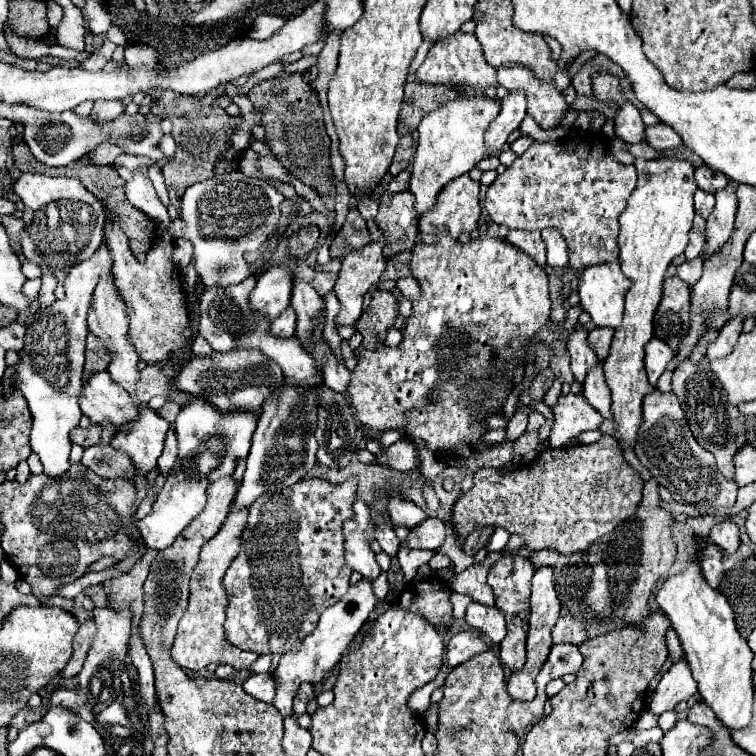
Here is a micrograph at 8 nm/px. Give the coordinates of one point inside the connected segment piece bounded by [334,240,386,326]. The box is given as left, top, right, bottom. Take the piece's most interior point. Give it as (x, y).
(360, 270)

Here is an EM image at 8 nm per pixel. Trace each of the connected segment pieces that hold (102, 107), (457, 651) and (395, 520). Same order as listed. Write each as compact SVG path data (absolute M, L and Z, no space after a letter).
M98 100L98 102L94 102L94 108L92 108L90 116L96 122L108 122L108 120L118 118L120 114L124 114L124 104L120 100L116 100L116 102Z
M476 630L458 632L450 638L446 646L446 658L448 658L448 664L454 668L486 650L488 650L488 644L482 640L482 636Z
M394 496L394 500L390 500L390 520L394 528L416 528L418 524L422 524L422 520L426 520L426 512L420 510L414 502L402 498L402 496Z

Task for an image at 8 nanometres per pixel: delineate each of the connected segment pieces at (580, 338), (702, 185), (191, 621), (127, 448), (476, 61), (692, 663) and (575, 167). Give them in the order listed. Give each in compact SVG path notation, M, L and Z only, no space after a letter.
M578 324L574 328L574 332L570 334L570 340L568 340L568 352L570 352L570 368L572 368L572 374L574 374L574 380L578 384L582 384L586 380L586 374L600 364L600 358L596 356L596 352L588 346L586 342L586 336L588 332L584 330L582 324Z
M696 168L694 172L694 180L696 180L696 186L704 192L718 192L722 188L726 188L726 184L730 182L726 176L722 176L722 172L718 170L712 170L712 168Z
M230 512L226 522L222 524L222 530L218 530L218 534L202 546L200 562L194 568L192 578L190 578L190 604L178 624L178 634L172 646L172 658L184 670L200 672L212 662L230 664L236 670L244 670L258 658L254 656L254 652L242 652L240 648L234 648L232 644L228 644L226 638L222 638L222 624L226 618L224 614L226 612L226 592L222 588L222 578L230 562L240 552L240 536L246 526L246 516L248 512Z
M138 406L138 410L142 412L138 424L134 424L134 428L126 428L126 432L116 432L112 440L112 448L130 456L132 466L136 468L132 480L144 478L152 470L158 470L158 458L170 428L170 424L156 416L152 408Z
M456 32L444 40L438 40L426 60L422 62L422 66L418 68L418 82L422 84L444 84L444 86L460 86L460 84L468 84L474 90L484 90L486 86L498 86L496 82L496 70L492 66L488 66L488 62L484 60L482 48L476 40L474 34L464 34L464 32Z
M686 534L686 546L688 546L688 560L684 572L674 574L660 584L656 592L656 604L660 612L664 612L670 618L672 628L680 638L684 658L692 670L694 680L698 682L698 692L702 700L714 710L716 720L724 728L740 730L746 728L752 720L754 686L752 686L750 662L754 654L748 648L746 640L736 630L734 612L726 596L714 590L702 574L700 562L706 542Z
M576 130L570 138L554 142L548 140L544 144L532 142L532 146L514 160L512 166L500 174L486 192L484 208L490 214L492 222L504 224L508 228L518 230L544 230L556 228L568 242L568 256L570 268L582 270L594 264L618 260L618 216L624 212L626 202L636 188L636 168L626 166L608 150L604 134L590 134Z

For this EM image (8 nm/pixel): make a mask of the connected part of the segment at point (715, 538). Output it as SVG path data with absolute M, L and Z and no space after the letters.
M724 520L720 524L716 524L710 534L708 534L710 542L718 544L724 552L732 554L736 552L738 544L740 544L740 534L738 534L738 526L732 522L732 520Z

